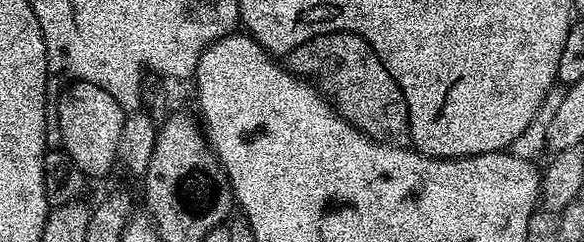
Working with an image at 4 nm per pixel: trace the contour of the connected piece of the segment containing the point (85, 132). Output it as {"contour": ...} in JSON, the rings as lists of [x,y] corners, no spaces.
{"contour":[[[83,80],[71,83],[58,100],[58,136],[62,139],[61,151],[70,155],[70,163],[82,171],[83,176],[106,176],[113,170],[118,157],[121,130],[127,113],[100,86],[92,86]]]}

